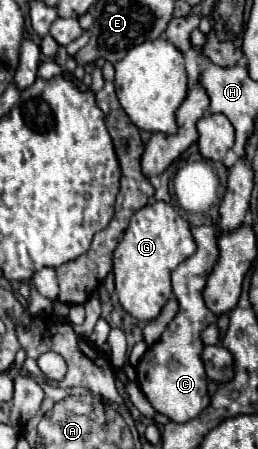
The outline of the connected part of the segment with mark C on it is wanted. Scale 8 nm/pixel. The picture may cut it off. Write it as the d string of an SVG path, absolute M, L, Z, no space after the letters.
M192 227L194 241L198 245L196 253L188 257L184 263L178 265L178 269L172 273L172 289L174 297L178 301L178 313L168 323L160 339L148 347L148 351L142 355L138 367L136 367L136 381L154 407L156 413L166 415L174 423L186 423L200 415L204 407L210 405L208 395L208 379L202 363L202 349L204 343L200 339L200 333L210 325L218 321L218 315L214 315L202 297L204 285L208 275L212 273L214 265L218 263L218 245L216 245L216 233L212 227Z

